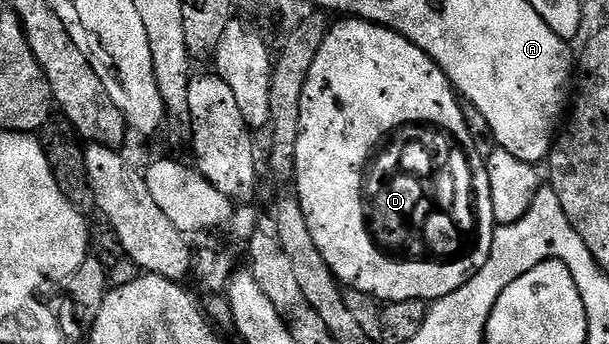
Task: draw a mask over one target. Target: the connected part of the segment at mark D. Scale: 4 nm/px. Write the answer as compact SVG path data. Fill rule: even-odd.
M341 20L341 23L334 25L329 34L323 40L323 48L315 56L315 64L311 64L311 72L307 76L307 84L303 88L303 100L301 101L301 111L299 112L299 144L295 144L295 183L297 182L297 191L295 197L301 203L303 216L307 216L307 228L311 228L311 236L315 239L315 248L327 260L331 272L337 278L337 281L344 284L350 290L358 290L364 294L370 294L382 302L402 302L403 300L420 300L422 303L429 304L439 298L445 298L448 294L453 294L461 287L471 274L477 274L479 268L487 260L491 252L493 243L493 231L495 223L493 221L493 212L491 209L491 186L488 163L486 159L479 156L475 150L474 141L471 136L465 132L465 121L463 112L459 109L459 98L455 93L448 76L442 72L433 61L431 61L418 46L411 44L411 40L404 38L402 34L396 34L394 30L388 30L385 26L377 26L374 22L363 22L360 20ZM365 238L369 238L369 243L373 246L373 252L365 256Z

